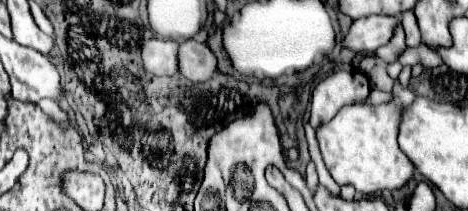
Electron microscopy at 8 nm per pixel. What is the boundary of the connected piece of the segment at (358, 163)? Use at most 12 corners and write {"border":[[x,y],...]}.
{"border":[[399,102],[345,106],[315,130],[339,186],[399,190]]}

